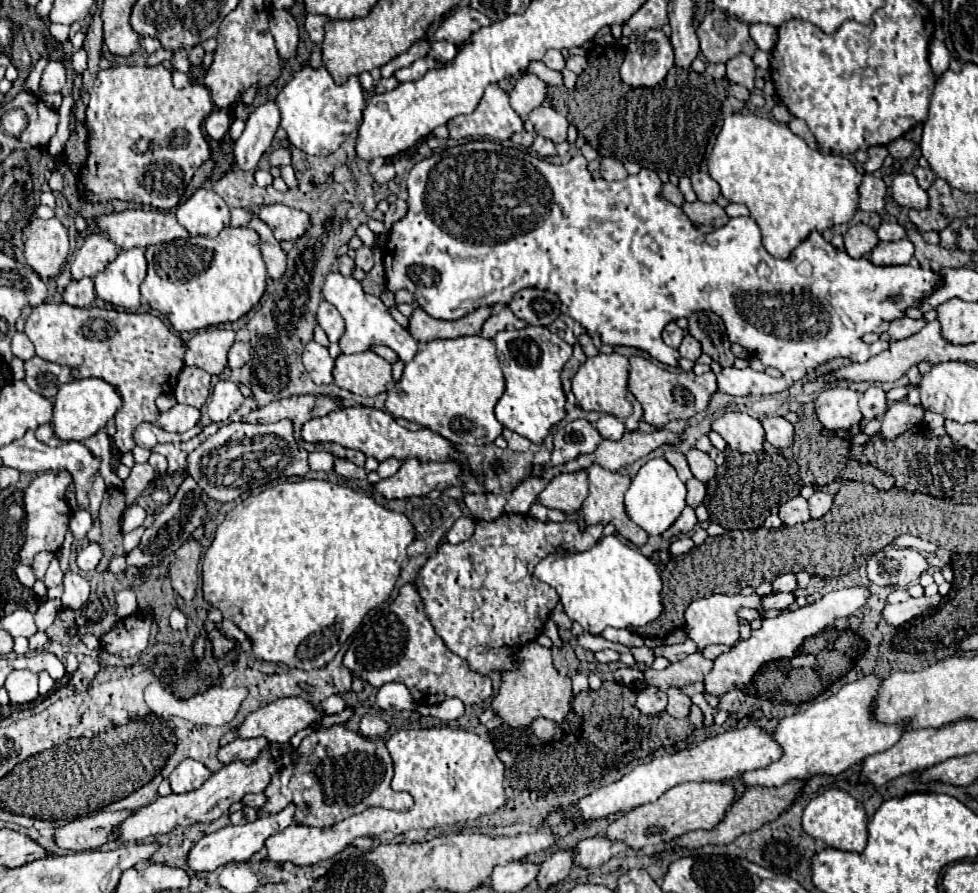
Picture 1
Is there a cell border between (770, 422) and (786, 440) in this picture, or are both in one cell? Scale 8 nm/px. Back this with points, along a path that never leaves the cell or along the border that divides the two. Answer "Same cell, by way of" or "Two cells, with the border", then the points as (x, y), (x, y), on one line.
Same cell, by way of (782, 428)

